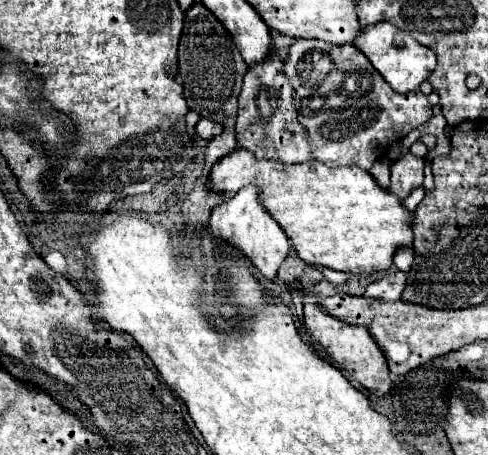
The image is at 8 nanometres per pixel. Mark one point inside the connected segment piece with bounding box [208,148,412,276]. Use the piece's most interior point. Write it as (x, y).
(340, 218)

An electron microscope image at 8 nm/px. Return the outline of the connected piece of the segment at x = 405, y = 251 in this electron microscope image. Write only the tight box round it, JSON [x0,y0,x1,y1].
[394,248,414,272]

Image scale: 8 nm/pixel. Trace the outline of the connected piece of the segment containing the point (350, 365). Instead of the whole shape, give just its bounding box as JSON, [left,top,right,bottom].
[304,294,390,398]

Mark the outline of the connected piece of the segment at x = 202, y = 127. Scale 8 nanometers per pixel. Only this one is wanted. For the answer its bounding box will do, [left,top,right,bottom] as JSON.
[196,118,222,140]

